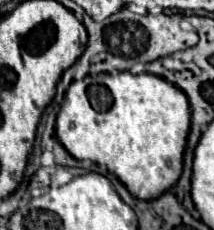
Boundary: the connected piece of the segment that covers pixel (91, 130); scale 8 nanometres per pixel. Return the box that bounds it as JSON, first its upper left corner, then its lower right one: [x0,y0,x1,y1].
[56,74,190,200]

